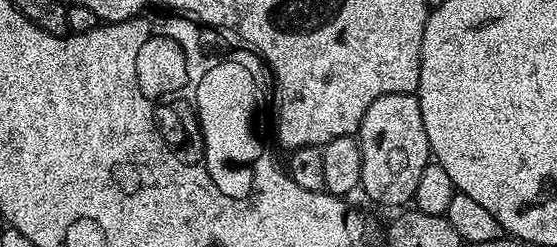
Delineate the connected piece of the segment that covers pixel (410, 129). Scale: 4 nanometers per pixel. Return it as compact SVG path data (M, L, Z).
M416 94L378 96L366 108L358 137L362 148L362 194L380 206L407 207L415 199L418 180L430 161L419 97Z

